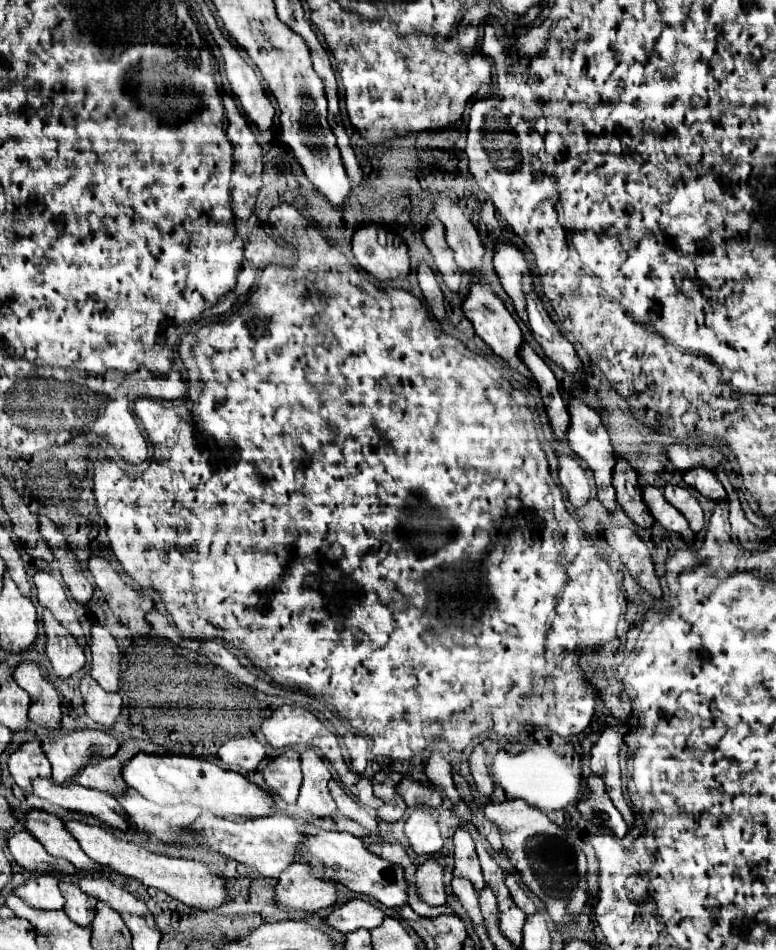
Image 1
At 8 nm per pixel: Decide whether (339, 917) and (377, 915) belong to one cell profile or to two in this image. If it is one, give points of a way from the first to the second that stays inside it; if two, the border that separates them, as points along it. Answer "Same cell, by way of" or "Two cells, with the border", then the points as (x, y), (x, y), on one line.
Same cell, by way of (340, 924)

